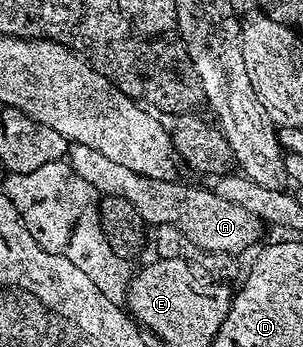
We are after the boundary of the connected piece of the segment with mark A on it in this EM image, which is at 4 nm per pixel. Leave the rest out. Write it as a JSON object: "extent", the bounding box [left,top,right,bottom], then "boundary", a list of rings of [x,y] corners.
{"extent":[68,145,264,255],"boundary":[[[83,145],[69,146],[68,164],[76,171],[76,175],[80,175],[80,179],[84,179],[84,183],[88,183],[102,197],[128,199],[128,203],[140,211],[147,226],[176,227],[176,231],[184,231],[184,235],[188,235],[188,239],[192,239],[192,243],[196,243],[196,247],[205,253],[242,255],[245,249],[253,250],[263,240],[264,222],[261,218],[247,208],[240,207],[240,203],[228,203],[228,199],[220,199],[213,188],[182,185],[181,180],[148,179],[148,175],[140,175],[121,163],[112,163],[112,159],[100,155],[100,151],[92,151],[92,147]]]}

